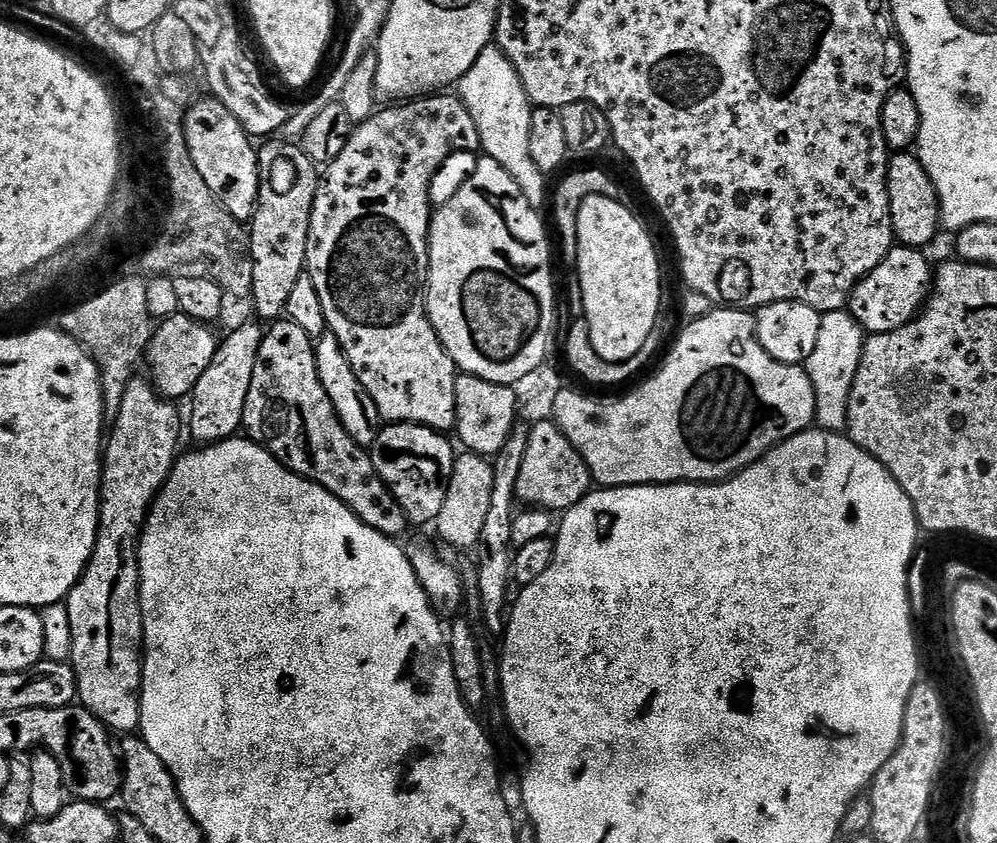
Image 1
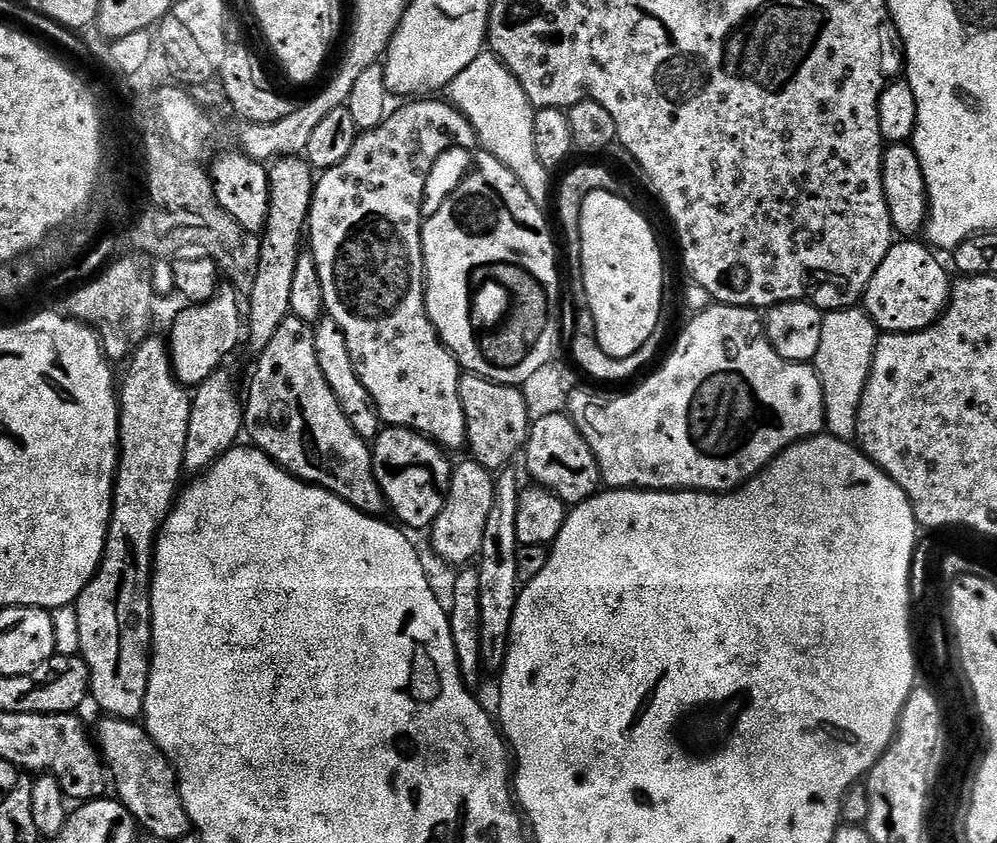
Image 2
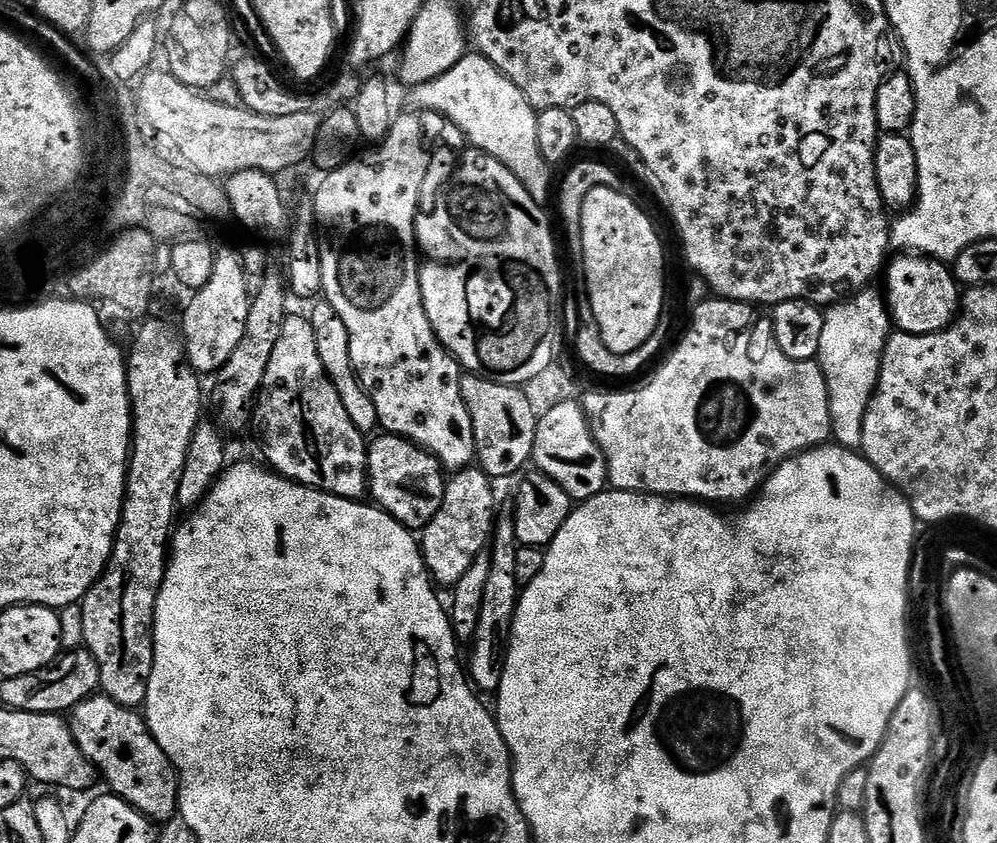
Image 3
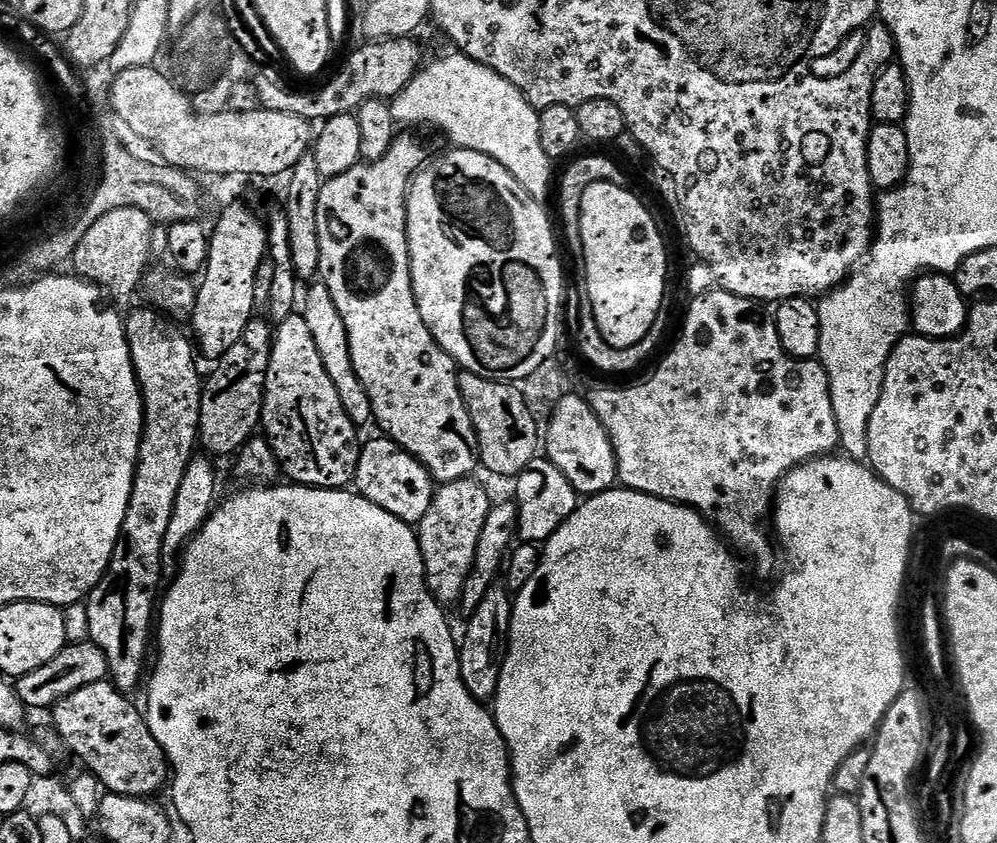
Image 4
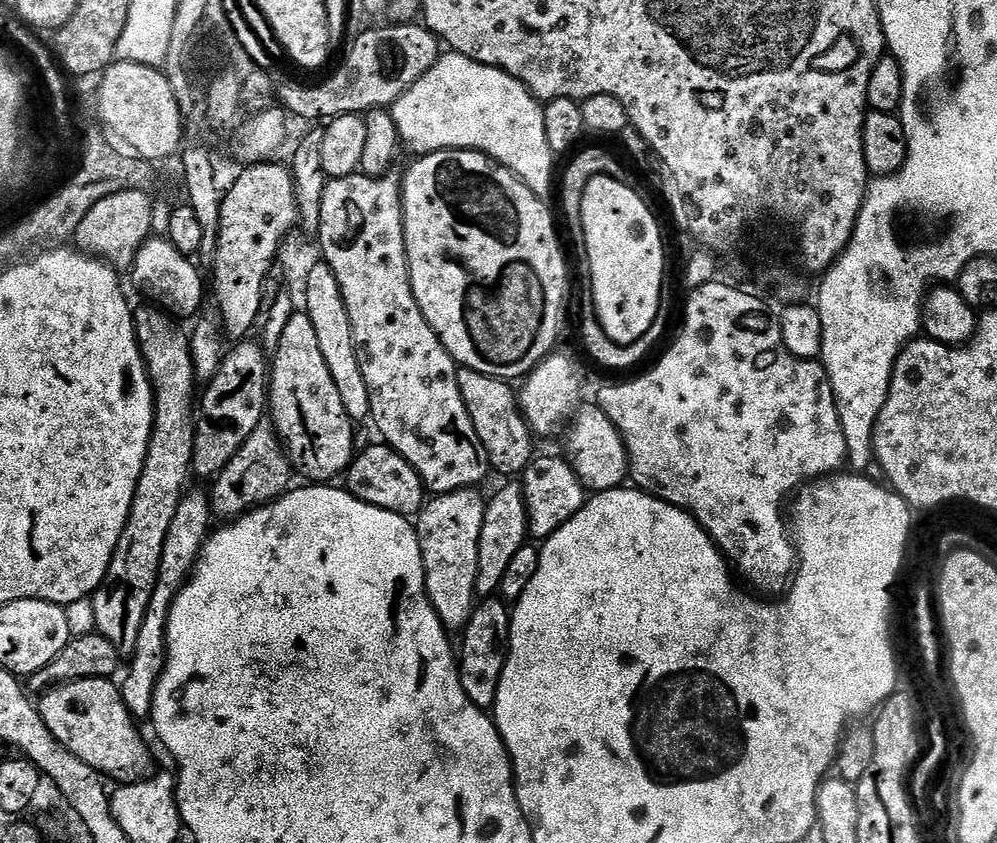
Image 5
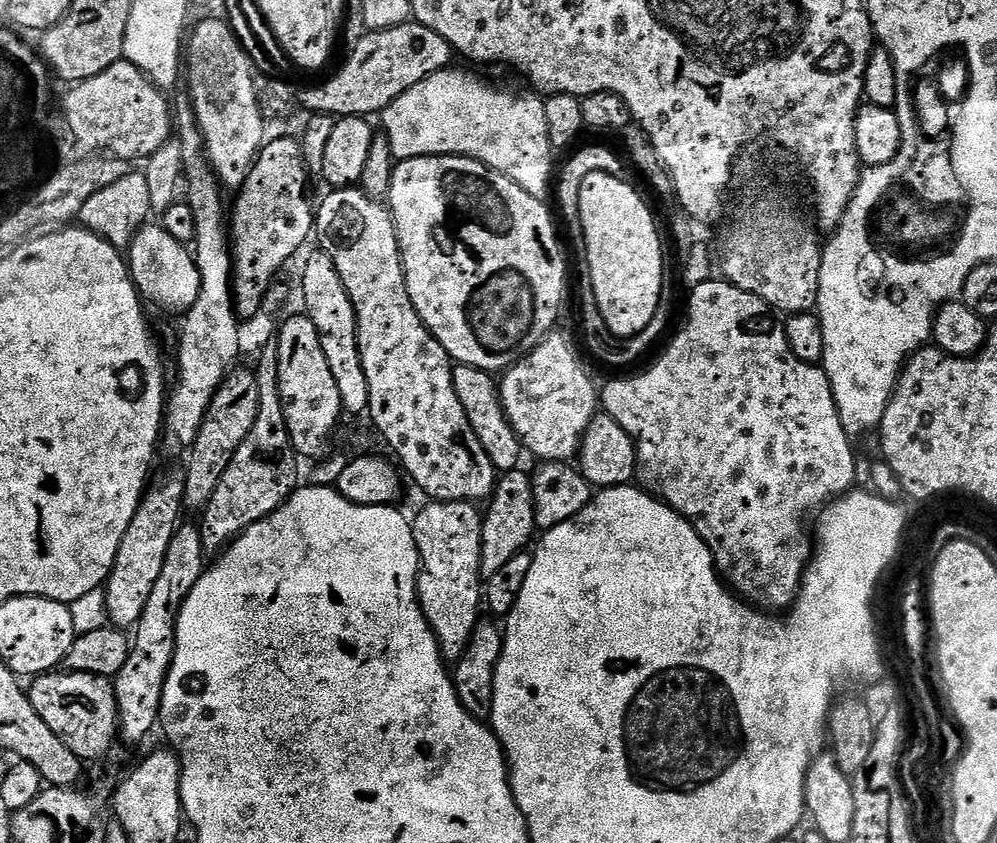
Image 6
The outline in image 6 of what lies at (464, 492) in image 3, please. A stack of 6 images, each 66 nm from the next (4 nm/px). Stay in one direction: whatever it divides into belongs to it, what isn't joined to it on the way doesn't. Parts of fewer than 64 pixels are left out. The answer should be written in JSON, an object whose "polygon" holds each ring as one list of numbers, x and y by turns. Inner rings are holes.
{"polygon":[[441,500,425,503,425,508,411,521,416,549,420,555,420,577,416,585,420,591,420,605,428,624,434,630,436,641,445,661,455,662,462,658,477,624,481,623,482,577,480,555,482,554,482,512,475,503,467,500]]}

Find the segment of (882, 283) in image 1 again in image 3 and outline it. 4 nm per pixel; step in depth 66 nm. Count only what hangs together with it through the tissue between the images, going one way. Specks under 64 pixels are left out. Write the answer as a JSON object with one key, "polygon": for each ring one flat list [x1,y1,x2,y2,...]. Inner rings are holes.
{"polygon":[[896,254,887,261,886,271,882,276,883,280,882,292,886,297,888,314,892,318,893,325,906,334,925,336,940,332,952,324,962,307,961,285,957,284,951,267,943,260,934,260,919,254]]}

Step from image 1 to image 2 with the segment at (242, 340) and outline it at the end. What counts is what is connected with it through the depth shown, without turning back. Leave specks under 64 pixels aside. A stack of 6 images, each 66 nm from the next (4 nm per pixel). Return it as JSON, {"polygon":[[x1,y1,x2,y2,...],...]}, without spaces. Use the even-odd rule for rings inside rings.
{"polygon":[[227,370,210,374,206,382,198,385,191,399,184,471,188,474,203,474,210,466,214,466,214,462,218,462,218,458,237,447,239,440,236,439,245,431,244,404,241,393,240,396,236,393,236,380]]}

